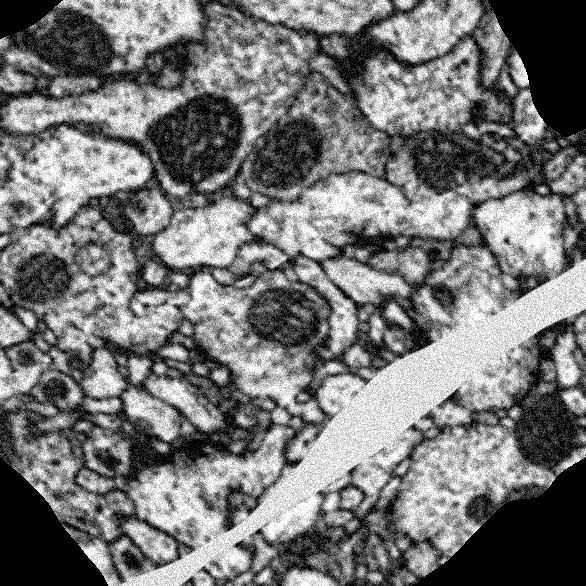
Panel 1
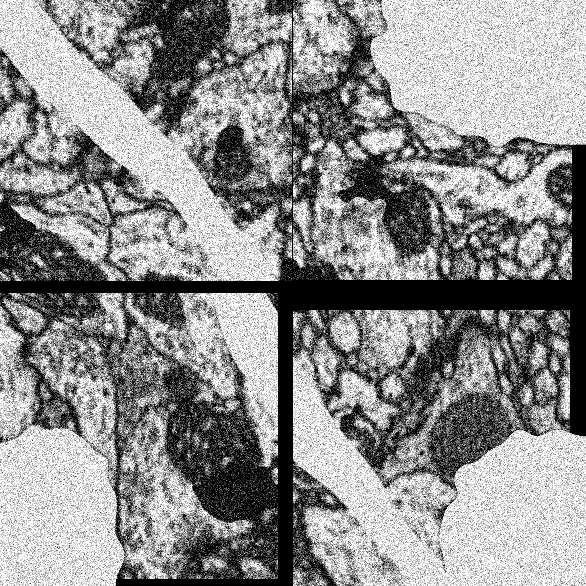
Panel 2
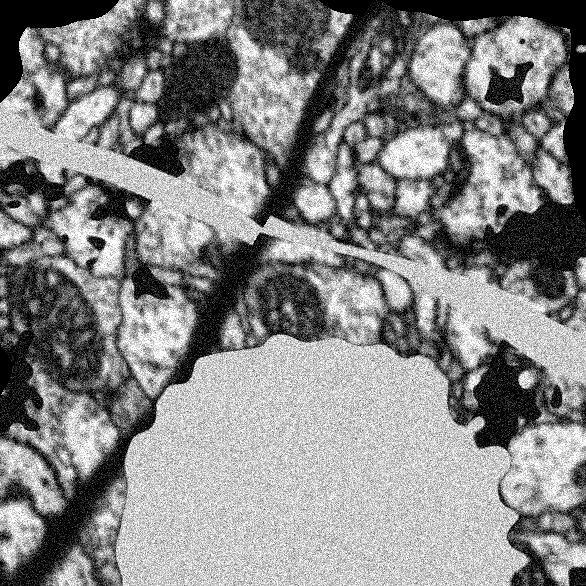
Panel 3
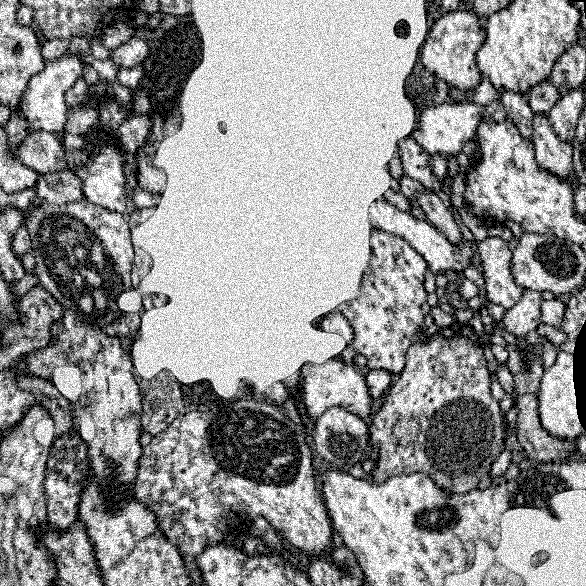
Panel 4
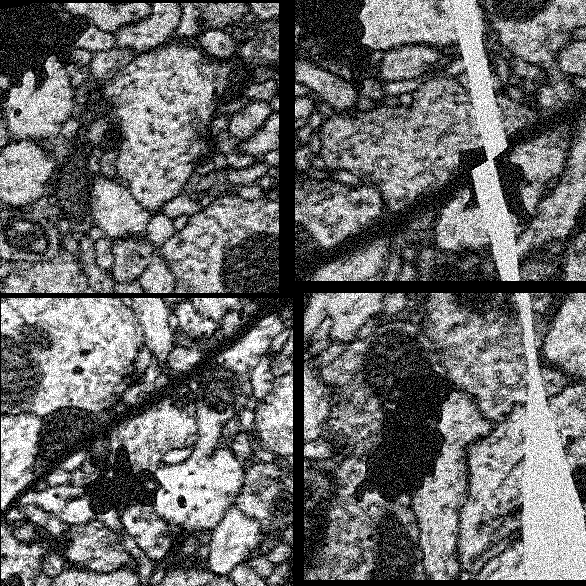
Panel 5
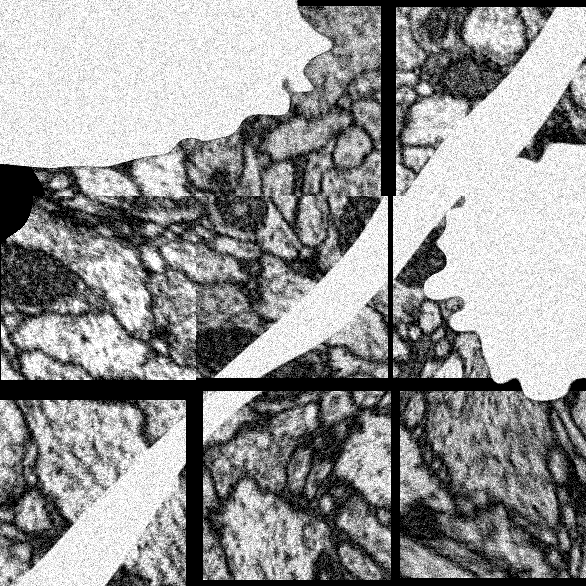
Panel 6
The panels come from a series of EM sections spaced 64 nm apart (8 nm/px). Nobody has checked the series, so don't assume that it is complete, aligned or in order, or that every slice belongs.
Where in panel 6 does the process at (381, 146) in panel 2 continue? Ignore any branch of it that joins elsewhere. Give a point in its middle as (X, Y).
(352, 148)

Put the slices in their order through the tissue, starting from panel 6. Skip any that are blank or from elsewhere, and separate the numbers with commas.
6, 5, 1, 3, 4, 2

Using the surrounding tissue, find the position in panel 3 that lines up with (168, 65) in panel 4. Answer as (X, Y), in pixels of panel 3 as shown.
(179, 100)

